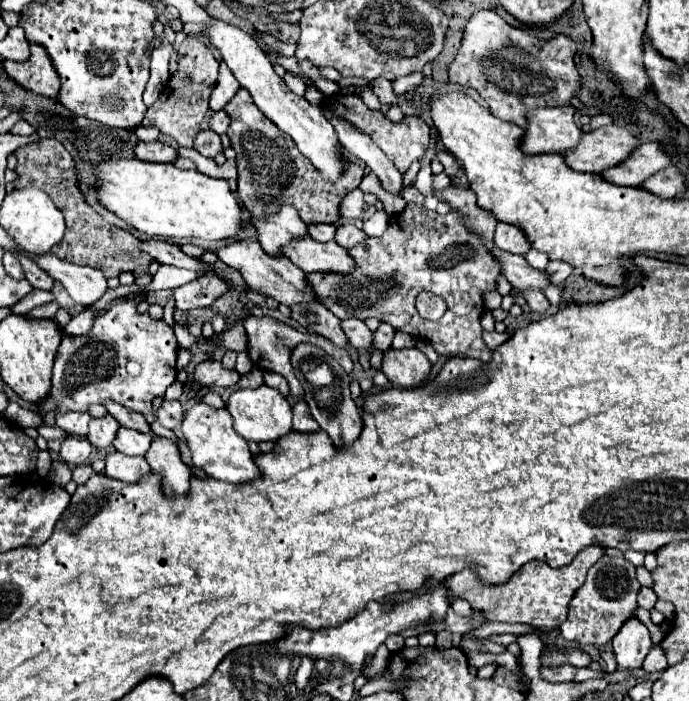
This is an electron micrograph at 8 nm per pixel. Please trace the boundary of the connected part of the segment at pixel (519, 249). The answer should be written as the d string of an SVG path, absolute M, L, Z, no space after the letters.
M498 223L496 233L494 233L494 241L502 251L508 251L514 255L526 255L530 251L530 245L528 245L524 233L520 233L520 229L516 229L514 225Z

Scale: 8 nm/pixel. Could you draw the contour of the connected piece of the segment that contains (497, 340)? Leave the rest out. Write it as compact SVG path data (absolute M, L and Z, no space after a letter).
M492 331L492 333L482 333L482 337L484 337L484 343L486 343L486 347L488 349L496 349L498 345L502 345L510 335L508 333L496 333L496 331Z

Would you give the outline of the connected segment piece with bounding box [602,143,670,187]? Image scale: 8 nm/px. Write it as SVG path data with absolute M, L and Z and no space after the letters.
M642 143L622 163L602 171L602 177L604 181L610 181L614 185L636 187L640 185L642 179L660 171L668 163L670 163L670 157L662 151L658 143L646 143L646 145Z

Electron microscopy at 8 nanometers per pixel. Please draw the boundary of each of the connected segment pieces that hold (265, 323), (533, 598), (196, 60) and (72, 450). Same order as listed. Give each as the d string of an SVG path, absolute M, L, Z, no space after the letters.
M250 315L250 317L246 319L246 335L248 335L248 355L250 355L252 363L254 363L254 367L264 369L264 371L276 371L276 373L280 373L282 377L286 377L286 381L288 381L288 385L290 385L290 393L292 393L294 397L302 397L302 395L304 395L304 391L302 391L302 387L300 387L300 381L294 377L292 365L290 365L290 353L292 353L294 345L300 343L300 341L310 341L312 345L322 345L324 351L342 365L346 371L352 371L352 359L350 359L350 355L348 355L344 349L332 345L332 343L330 343L328 339L324 339L324 337L300 333L300 331L292 329L290 325L280 323L280 321L272 319L272 317L254 317L254 315Z
M586 547L576 559L564 567L552 569L542 561L532 561L524 565L516 575L510 577L504 585L480 585L478 577L472 571L460 571L446 579L448 599L466 599L474 611L480 611L486 621L502 623L526 623L538 629L558 629L568 613L568 603L574 597L576 589L584 585L590 565L604 555L602 547Z
M186 37L178 49L180 69L172 75L160 93L158 101L148 107L142 125L156 125L162 133L172 135L180 147L192 147L194 137L198 133L198 125L208 113L208 99L218 79L218 61L204 41L198 37Z
M68 437L62 441L62 447L60 447L60 457L68 465L86 463L90 453L92 453L92 445L84 437Z

